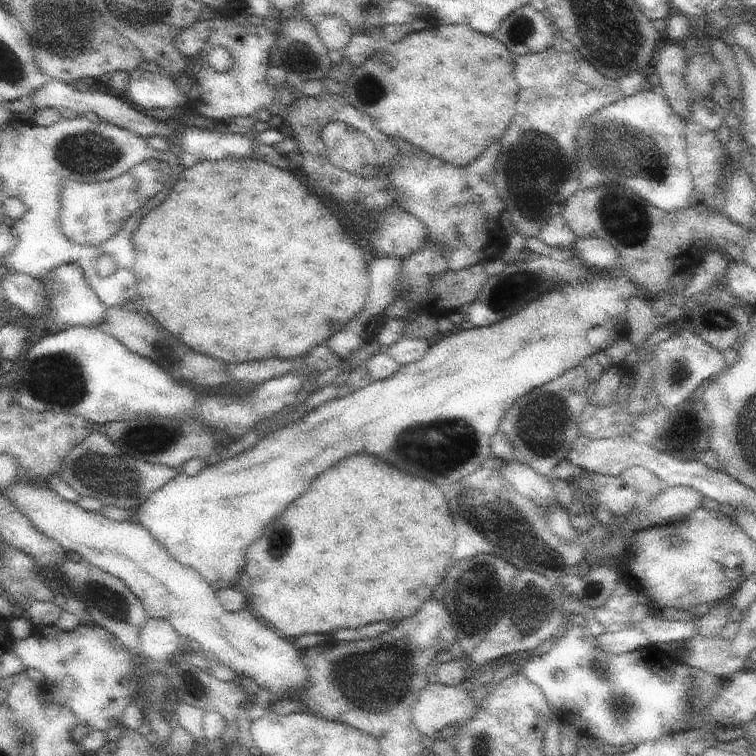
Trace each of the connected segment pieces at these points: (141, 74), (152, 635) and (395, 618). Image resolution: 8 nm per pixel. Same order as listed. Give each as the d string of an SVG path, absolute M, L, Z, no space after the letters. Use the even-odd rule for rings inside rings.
M141 70L130 72L126 98L137 108L178 108L186 104L186 96L178 91L175 79L158 72Z
M149 617L140 629L141 652L155 662L169 662L185 648L181 634L167 621Z
M354 454L344 458L340 464L318 476L318 480L312 482L308 492L300 496L294 504L288 506L288 510L274 522L270 528L266 528L266 534L260 542L252 544L246 554L245 591L249 599L249 607L266 624L271 626L284 639L295 640L304 634L325 633L331 635L337 630L346 628L362 628L372 622L399 623L401 620L414 616L422 605L434 598L434 588L444 583L448 570L452 568L452 554L454 554L454 540L456 540L456 528L450 518L450 510L446 504L446 498L438 486L434 486L428 480L408 476L390 464L382 462L376 456L368 454Z

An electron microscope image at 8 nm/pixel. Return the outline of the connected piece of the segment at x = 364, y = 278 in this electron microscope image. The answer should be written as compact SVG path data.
M228 157L217 161L204 159L192 167L185 168L173 186L168 198L143 216L132 238L136 250L134 274L138 280L137 288L142 296L142 304L146 306L150 316L154 316L158 324L172 332L172 336L178 336L178 340L182 340L192 350L222 359L224 363L230 365L274 357L295 359L303 357L314 347L325 343L364 310L371 282L369 264L362 246L322 204L320 200L322 197L304 185L299 175L292 172L292 169L283 169L252 158Z

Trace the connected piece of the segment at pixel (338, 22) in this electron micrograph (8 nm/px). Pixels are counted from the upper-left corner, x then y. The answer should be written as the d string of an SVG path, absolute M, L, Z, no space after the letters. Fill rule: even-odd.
M328 15L325 18L315 19L315 27L323 45L329 50L345 50L350 44L354 31L342 17Z

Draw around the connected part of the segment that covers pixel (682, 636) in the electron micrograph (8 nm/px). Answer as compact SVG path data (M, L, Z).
M646 617L634 626L642 629L652 644L672 641L690 640L698 634L697 626L699 619L684 621L670 621L656 617Z

